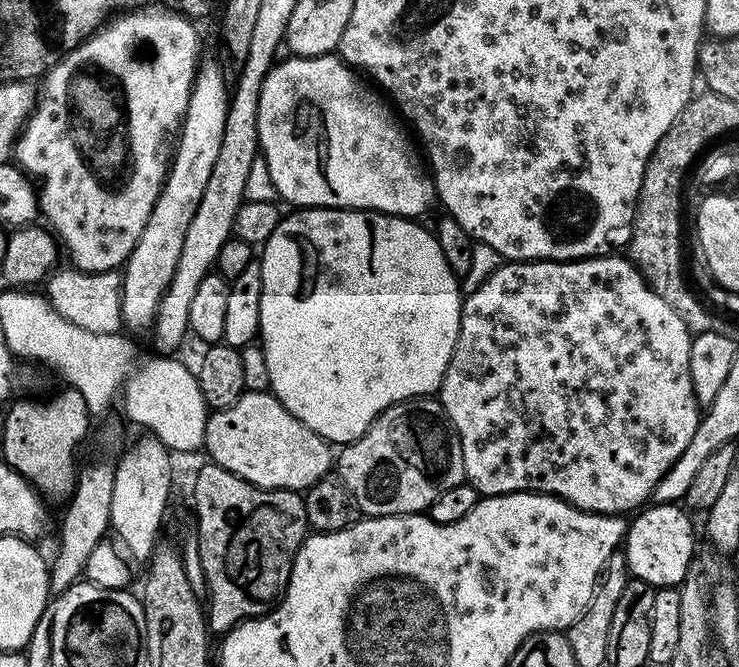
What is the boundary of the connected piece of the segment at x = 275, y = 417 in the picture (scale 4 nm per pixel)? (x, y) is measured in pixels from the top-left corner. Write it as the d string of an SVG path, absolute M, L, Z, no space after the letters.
M245 391L230 406L215 409L206 422L203 451L208 452L207 459L211 463L222 466L227 472L242 477L257 488L285 488L287 492L303 493L334 468L334 452L328 441L294 418L294 414L290 414L290 410L286 410L286 406L282 406L282 402L271 391Z

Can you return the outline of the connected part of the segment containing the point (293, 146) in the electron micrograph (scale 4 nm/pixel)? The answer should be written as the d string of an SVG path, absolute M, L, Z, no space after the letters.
M339 55L301 56L299 58L287 59L288 60L281 59L279 62L273 64L271 70L268 71L266 78L262 82L262 94L258 102L258 138L260 139L260 152L266 162L266 166L269 167L270 178L273 180L273 186L276 188L277 197L279 197L281 201L289 200L290 203L296 204L292 206L295 206L297 209L358 208L361 210L371 210L373 212L387 212L389 216L420 218L420 215L422 215L431 204L434 204L436 200L436 186L431 175L426 171L425 165L422 163L422 156L418 151L417 145L410 139L409 133L402 127L397 113L389 107L385 97L376 90L367 92L367 90L360 85L361 77L357 75L349 65L345 64Z

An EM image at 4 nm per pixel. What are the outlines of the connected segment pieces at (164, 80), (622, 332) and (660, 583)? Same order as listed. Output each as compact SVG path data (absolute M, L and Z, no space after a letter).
M140 8L137 12L128 12L125 16L117 15L96 29L86 40L81 40L75 48L67 49L48 69L38 88L38 99L31 115L28 116L22 131L15 142L14 160L33 181L38 183L38 212L48 219L47 227L58 237L63 251L68 251L72 259L71 267L80 272L115 272L128 263L128 256L134 250L150 214L154 202L164 184L164 178L170 167L170 140L168 135L175 133L183 125L184 115L188 110L192 83L201 67L200 36L196 28L184 16L171 12L168 8Z
M609 254L587 260L504 262L485 278L478 290L463 297L460 333L444 381L439 386L438 399L460 439L467 483L481 497L505 496L511 492L543 492L545 496L558 496L584 512L601 512L604 516L628 514L639 509L645 503L644 499L647 501L651 497L656 483L666 470L670 470L682 450L690 446L702 415L690 378L693 333L684 325L684 319L648 287L644 275L631 259L621 256Z
M653 503L651 507L645 507L631 517L622 551L628 559L629 573L635 579L644 580L655 589L676 588L683 584L698 548L695 538L692 537L692 520L679 503Z

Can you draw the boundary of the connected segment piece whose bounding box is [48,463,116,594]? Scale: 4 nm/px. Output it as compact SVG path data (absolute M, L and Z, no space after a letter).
M92 464L81 467L76 477L76 487L67 497L64 518L60 522L60 549L56 552L48 573L48 587L53 593L65 592L70 585L84 576L84 567L94 546L105 543L112 523L110 522L110 501L114 499L115 467L109 464Z

